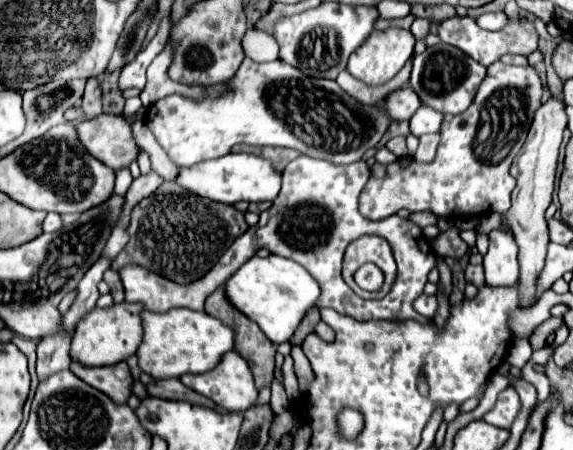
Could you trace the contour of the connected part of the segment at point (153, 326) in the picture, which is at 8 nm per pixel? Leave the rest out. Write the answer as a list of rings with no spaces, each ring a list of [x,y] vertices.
[[[171,308],[165,314],[141,312],[143,318],[143,340],[137,348],[139,368],[159,378],[179,378],[187,372],[203,374],[213,370],[225,352],[233,350],[235,332],[221,320],[209,316],[207,312],[197,312],[189,308]]]

